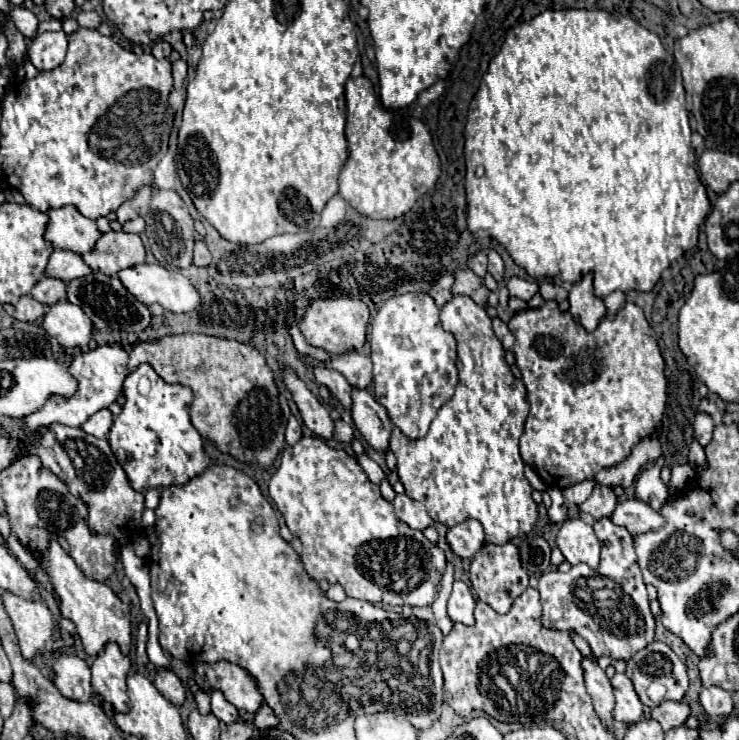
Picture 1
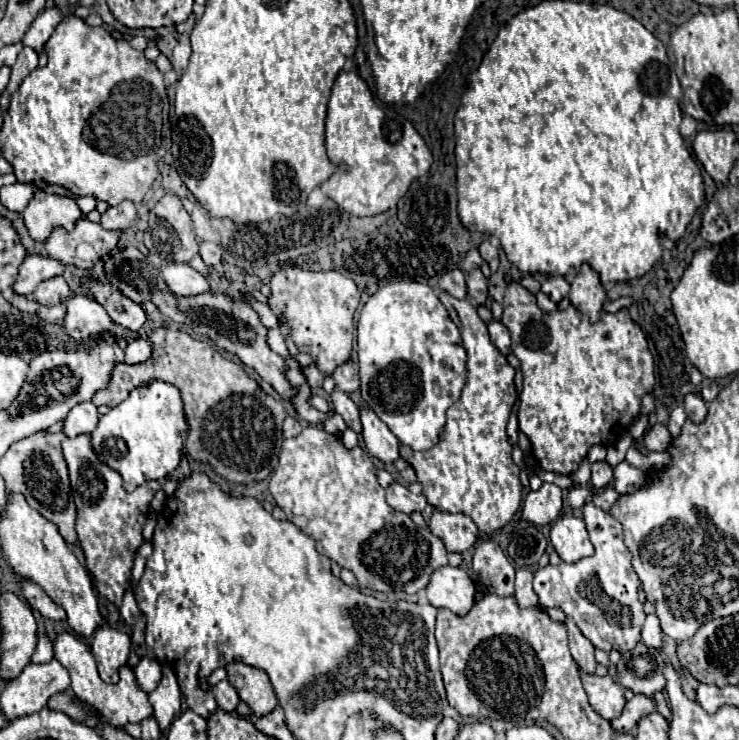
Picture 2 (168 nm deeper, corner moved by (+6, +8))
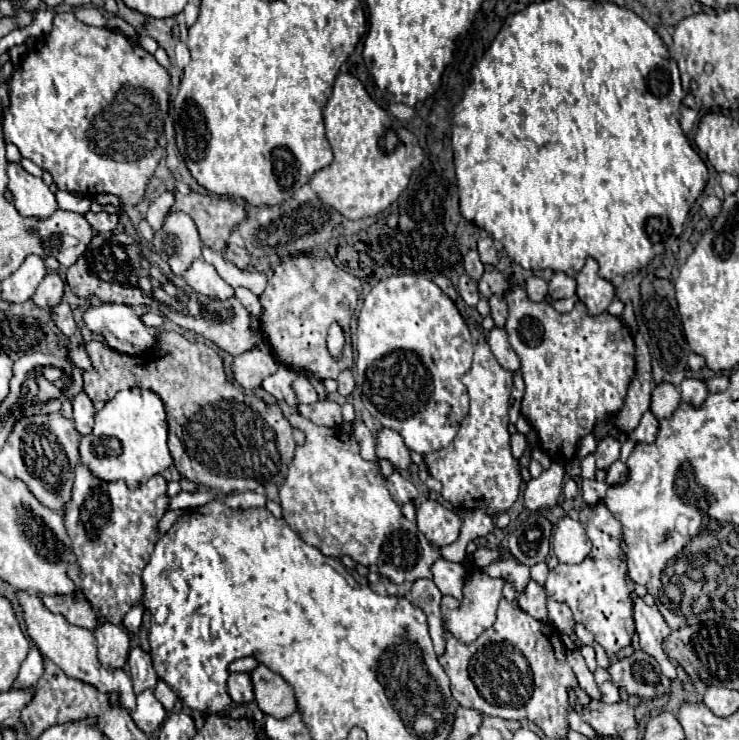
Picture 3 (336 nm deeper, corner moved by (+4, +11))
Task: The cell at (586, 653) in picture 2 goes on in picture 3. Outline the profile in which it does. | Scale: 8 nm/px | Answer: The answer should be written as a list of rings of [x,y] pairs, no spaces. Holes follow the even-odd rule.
[[[547,601],[547,609],[549,609],[549,623],[555,625],[555,629],[559,633],[565,633],[573,641],[575,649],[581,649],[583,643],[575,635],[575,619],[573,619],[571,609],[563,603],[557,603],[557,601]]]

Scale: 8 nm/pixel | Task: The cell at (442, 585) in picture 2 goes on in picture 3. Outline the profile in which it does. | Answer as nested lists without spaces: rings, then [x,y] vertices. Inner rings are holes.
[[[439,559],[439,561],[435,561],[431,571],[433,571],[433,581],[435,581],[437,589],[441,591],[441,595],[449,595],[449,597],[455,597],[459,601],[463,599],[467,571],[461,563]]]

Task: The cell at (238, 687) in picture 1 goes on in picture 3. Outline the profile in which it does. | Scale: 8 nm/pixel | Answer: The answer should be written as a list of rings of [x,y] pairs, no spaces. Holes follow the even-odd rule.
[[[257,665],[251,671],[255,701],[265,715],[283,719],[297,711],[297,701],[293,689],[283,681],[281,675],[273,673],[265,665]]]

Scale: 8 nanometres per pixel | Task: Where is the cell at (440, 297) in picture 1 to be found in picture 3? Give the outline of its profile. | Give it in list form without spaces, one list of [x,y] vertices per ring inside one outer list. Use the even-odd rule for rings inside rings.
[[[463,273],[463,275],[459,277],[459,281],[457,281],[457,291],[459,291],[459,295],[463,297],[463,301],[465,301],[467,305],[471,305],[471,307],[477,305],[477,301],[479,301],[477,281],[471,279],[467,273]]]

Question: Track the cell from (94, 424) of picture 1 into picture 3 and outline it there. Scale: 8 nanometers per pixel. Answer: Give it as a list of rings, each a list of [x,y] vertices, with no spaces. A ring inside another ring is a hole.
[[[79,393],[73,399],[73,421],[75,427],[81,435],[89,435],[93,429],[93,417],[95,417],[95,407],[93,401],[87,397],[87,393]]]

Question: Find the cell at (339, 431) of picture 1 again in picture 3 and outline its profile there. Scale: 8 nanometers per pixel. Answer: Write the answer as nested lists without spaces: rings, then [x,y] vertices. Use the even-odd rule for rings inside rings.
[[[281,365],[275,375],[267,377],[263,381],[263,389],[267,393],[271,393],[275,399],[285,399],[285,403],[289,407],[297,407],[299,405],[299,399],[297,399],[293,387],[291,387],[295,379],[297,379],[297,373],[289,365]]]

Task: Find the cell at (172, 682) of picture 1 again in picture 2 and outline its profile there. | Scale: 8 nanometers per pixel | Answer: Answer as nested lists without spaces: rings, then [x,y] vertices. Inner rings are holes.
[[[141,658],[133,666],[133,672],[135,672],[135,680],[137,680],[139,688],[145,690],[147,694],[153,692],[161,680],[161,666],[153,658]]]

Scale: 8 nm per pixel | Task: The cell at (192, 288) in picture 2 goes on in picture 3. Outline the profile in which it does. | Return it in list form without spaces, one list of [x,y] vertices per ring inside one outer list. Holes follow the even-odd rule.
[[[201,257],[193,261],[193,265],[183,273],[183,279],[189,287],[193,287],[193,291],[207,295],[211,299],[221,299],[225,301],[227,297],[233,295],[233,287],[227,285],[219,273],[215,271],[213,265],[205,263]]]

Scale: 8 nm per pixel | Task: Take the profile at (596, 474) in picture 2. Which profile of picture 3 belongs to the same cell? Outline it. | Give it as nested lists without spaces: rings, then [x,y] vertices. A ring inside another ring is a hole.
[[[603,437],[599,441],[599,447],[597,447],[597,453],[595,453],[595,459],[597,459],[597,469],[603,469],[607,471],[617,459],[619,459],[619,447],[621,443],[613,437]]]

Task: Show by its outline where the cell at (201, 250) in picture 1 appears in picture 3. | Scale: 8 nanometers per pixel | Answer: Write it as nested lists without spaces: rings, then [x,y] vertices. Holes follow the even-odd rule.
[[[227,245],[223,257],[225,257],[231,265],[235,265],[237,269],[245,269],[245,267],[247,267],[247,261],[249,261],[249,253],[247,253],[243,247],[239,247],[239,245]]]

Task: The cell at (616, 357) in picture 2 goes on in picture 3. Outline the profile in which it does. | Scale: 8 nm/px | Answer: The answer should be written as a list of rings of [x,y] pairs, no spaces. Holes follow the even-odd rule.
[[[515,285],[507,295],[505,301],[509,305],[509,317],[505,323],[505,331],[509,335],[509,343],[521,361],[521,373],[525,381],[525,395],[521,403],[521,415],[531,423],[537,431],[541,451],[555,463],[567,465],[577,455],[579,441],[593,433],[597,423],[611,421],[623,407],[627,389],[635,377],[635,343],[621,321],[611,313],[589,315],[587,307],[577,301],[573,311],[559,313],[547,301],[535,303],[529,301],[523,285]]]

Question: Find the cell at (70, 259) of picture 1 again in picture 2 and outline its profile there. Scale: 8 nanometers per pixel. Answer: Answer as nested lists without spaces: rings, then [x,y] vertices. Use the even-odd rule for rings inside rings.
[[[39,254],[39,256],[27,256],[21,262],[21,268],[17,272],[17,280],[13,284],[13,292],[21,294],[21,296],[29,296],[39,282],[49,280],[53,276],[63,274],[65,266],[59,260],[49,258],[47,254]]]

